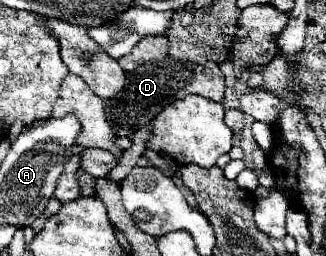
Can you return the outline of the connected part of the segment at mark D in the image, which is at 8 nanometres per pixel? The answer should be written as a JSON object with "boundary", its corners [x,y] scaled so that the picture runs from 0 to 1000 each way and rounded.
{"boundary":[[[494,227],[475,242],[451,242],[420,258],[402,281],[383,281],[383,344],[340,391],[322,391],[322,445],[359,531],[402,539],[420,508],[433,508],[512,398],[561,383],[574,367],[610,367],[653,398],[684,398],[690,383],[690,313],[660,242],[592,250],[555,242],[531,227]]]}

